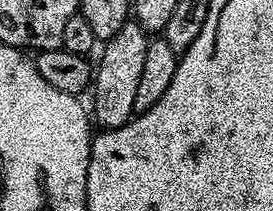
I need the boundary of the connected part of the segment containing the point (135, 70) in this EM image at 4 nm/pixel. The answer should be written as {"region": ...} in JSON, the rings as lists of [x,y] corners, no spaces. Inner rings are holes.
{"region":[[[131,20],[101,47],[102,55],[100,50],[97,55],[98,66],[96,62],[96,69],[92,74],[92,91],[94,90],[92,118],[97,125],[99,122],[102,130],[115,130],[135,117],[136,87],[144,69],[144,52],[148,52],[150,41],[148,31],[137,20]]]}

